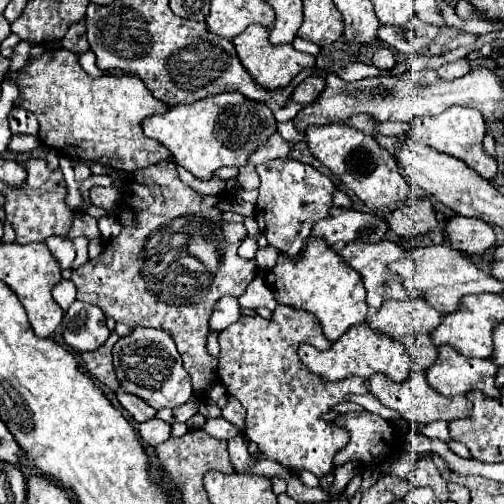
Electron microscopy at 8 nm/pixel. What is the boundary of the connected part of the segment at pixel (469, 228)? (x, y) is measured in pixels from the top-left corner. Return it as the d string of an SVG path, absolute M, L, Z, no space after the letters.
M454 215L446 225L446 233L450 235L452 247L458 251L464 251L464 253L484 253L496 245L496 231L488 223L484 223L482 219L476 219L476 217Z

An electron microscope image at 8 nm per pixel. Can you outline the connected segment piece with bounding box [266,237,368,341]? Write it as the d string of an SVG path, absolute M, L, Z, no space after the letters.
M308 237L298 259L280 253L274 269L266 273L266 283L278 303L312 311L320 319L324 335L330 341L340 339L350 327L366 321L368 305L362 275L338 257L338 253L320 237Z

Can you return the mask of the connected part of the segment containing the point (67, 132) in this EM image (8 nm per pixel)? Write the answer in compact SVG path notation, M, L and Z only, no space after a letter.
M54 49L54 51L44 51L38 59L34 59L24 69L22 79L18 79L18 87L20 87L20 97L18 97L18 103L14 103L14 105L32 111L38 117L38 121L40 121L38 139L44 145L52 145L60 153L66 153L66 155L78 157L78 159L86 159L92 163L112 165L114 169L122 169L122 171L134 171L140 167L150 167L160 161L172 159L170 151L162 143L146 137L142 131L142 121L150 115L166 113L168 105L154 99L154 95L148 91L148 87L136 75L120 73L120 75L92 77L80 67L78 57L74 53L70 53L66 49Z

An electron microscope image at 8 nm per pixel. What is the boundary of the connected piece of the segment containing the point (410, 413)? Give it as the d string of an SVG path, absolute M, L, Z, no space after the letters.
M412 369L410 375L404 379L404 383L394 383L388 375L374 373L368 379L370 393L376 395L386 407L398 411L406 421L416 423L416 425L426 425L430 421L442 419L442 421L452 421L452 419L464 419L472 411L472 403L466 399L466 395L456 395L456 397L446 397L432 389L426 383L426 371L424 369Z

